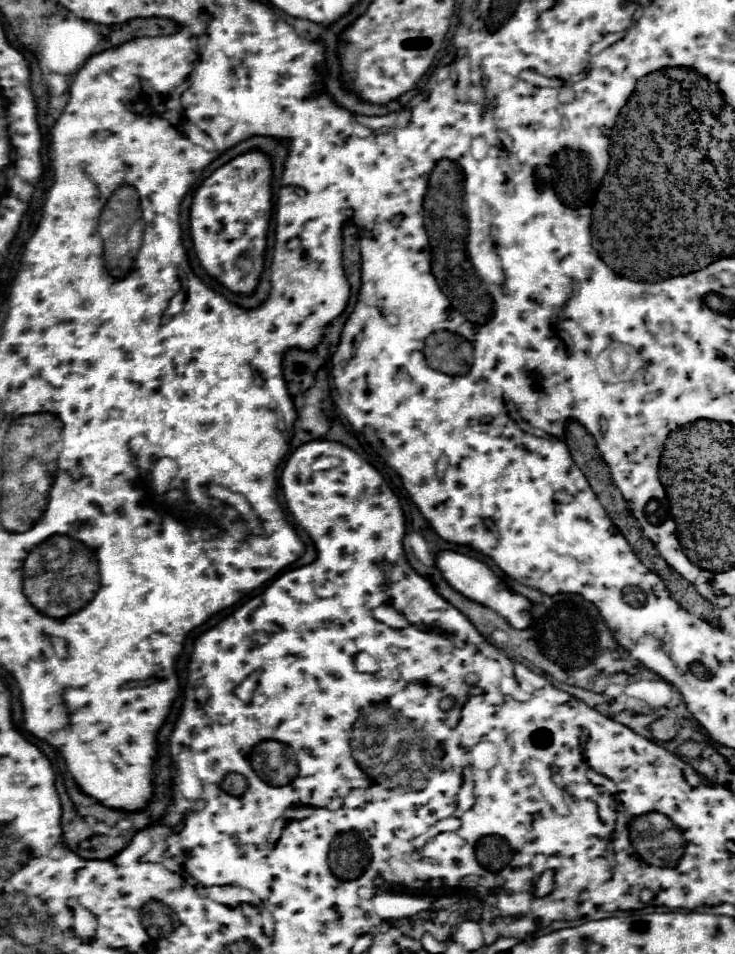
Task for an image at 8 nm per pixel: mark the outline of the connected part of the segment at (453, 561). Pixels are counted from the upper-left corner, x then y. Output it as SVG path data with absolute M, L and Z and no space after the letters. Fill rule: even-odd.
M442 551L436 557L436 567L442 571L444 579L462 595L466 595L472 601L478 601L490 609L494 609L498 615L502 615L512 627L516 629L526 629L526 623L530 623L530 603L526 603L526 599L522 599L522 595L510 595L510 591L506 591L506 587L502 587L502 581L488 569L486 563L472 559L464 553L456 553L456 551Z

